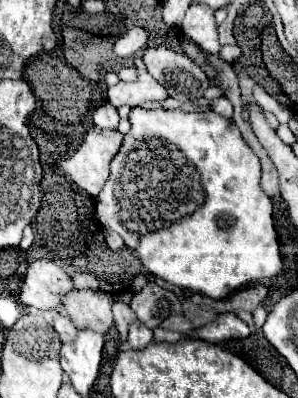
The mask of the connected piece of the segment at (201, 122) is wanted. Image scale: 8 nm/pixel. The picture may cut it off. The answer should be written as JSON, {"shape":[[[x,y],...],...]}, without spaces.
{"shape":[[[134,107],[130,111],[128,121],[132,123],[132,129],[124,135],[124,141],[118,149],[118,153],[124,153],[124,157],[114,157],[110,161],[110,177],[104,183],[102,191],[98,193],[98,219],[102,225],[114,229],[130,247],[136,251],[138,259],[142,261],[144,267],[154,275],[160,277],[176,287],[190,289],[196,293],[204,293],[214,299],[224,299],[242,285],[256,283],[262,279],[272,279],[282,273],[282,261],[280,261],[280,249],[278,249],[278,237],[274,229],[274,219],[272,219],[272,199],[260,189],[260,161],[254,155],[254,151],[244,143],[240,129],[236,127],[234,121],[224,119],[222,115],[216,115],[214,111],[166,111],[166,109],[142,109]]]}

